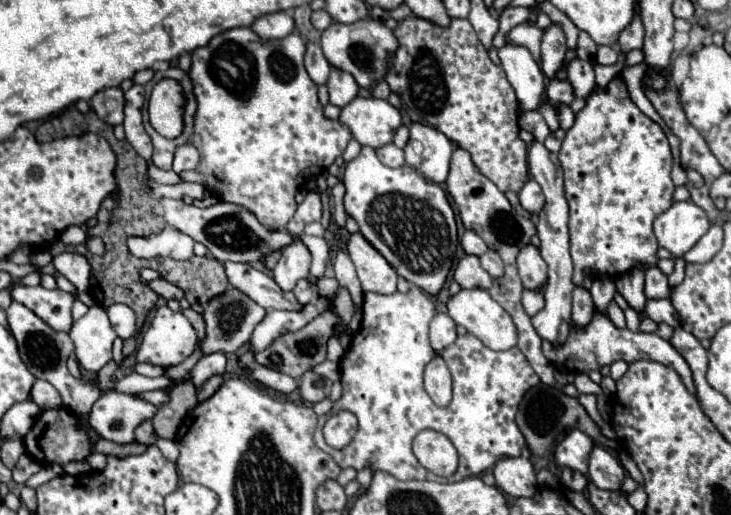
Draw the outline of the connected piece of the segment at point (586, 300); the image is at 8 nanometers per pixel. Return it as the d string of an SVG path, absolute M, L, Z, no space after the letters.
M575 286L575 290L573 290L573 314L571 314L573 324L585 326L591 320L593 308L595 306L593 306L589 290L583 286Z

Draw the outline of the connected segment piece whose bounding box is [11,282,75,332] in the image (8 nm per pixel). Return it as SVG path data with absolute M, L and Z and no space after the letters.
M13 282L11 296L13 296L13 300L21 302L31 312L35 312L41 320L45 320L51 328L69 332L69 328L73 324L71 306L75 302L75 298L71 294L65 294L61 290L31 288L31 286Z

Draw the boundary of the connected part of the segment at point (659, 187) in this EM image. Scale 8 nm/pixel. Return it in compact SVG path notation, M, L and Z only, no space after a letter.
M619 76L615 80L611 80L611 84L607 86L607 92L597 88L587 98L587 106L575 116L573 128L567 130L567 134L565 134L565 140L563 140L561 150L559 150L559 162L561 162L563 174L565 174L565 198L569 202L569 210L571 210L569 234L571 234L571 258L573 258L573 268L575 268L573 270L573 284L583 284L583 270L585 268L591 268L595 274L605 272L607 276L621 276L623 272L627 272L629 268L633 268L637 264L653 266L657 262L657 240L653 234L653 220L673 204L675 184L671 182L671 148L669 148L669 142L667 142L663 130L643 114L633 103L633 100L629 98L627 86Z

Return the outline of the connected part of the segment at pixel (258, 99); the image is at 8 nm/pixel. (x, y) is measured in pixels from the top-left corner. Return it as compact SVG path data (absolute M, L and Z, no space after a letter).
M233 28L229 32L223 32L219 36L215 36L207 46L203 48L197 48L193 52L193 66L191 66L191 80L193 80L193 92L197 96L197 116L195 116L195 130L193 130L193 146L201 152L201 164L199 164L199 172L205 174L205 188L219 194L221 200L225 202L233 202L233 204L239 204L239 206L245 206L249 208L259 220L261 224L269 224L271 228L283 228L295 214L297 210L297 204L295 204L295 192L299 190L299 186L303 182L309 180L309 176L317 176L321 174L325 168L329 168L335 158L339 158L347 146L347 142L353 138L351 130L341 124L339 120L329 120L325 114L323 114L323 106L319 104L319 98L317 98L317 84L309 78L305 66L303 66L303 58L305 58L305 42L293 32L289 36L285 36L283 40L263 40L255 34L255 40L249 36L245 38L245 32L249 28Z

